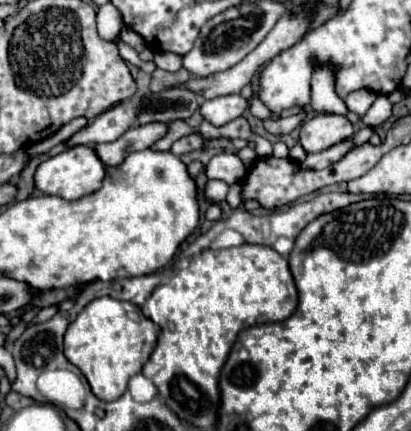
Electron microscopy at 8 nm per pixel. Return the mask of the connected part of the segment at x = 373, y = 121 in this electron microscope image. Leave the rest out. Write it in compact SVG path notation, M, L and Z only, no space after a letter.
M377 95L375 103L369 107L369 111L361 117L361 121L365 125L371 125L371 127L379 127L383 125L387 119L391 117L391 103L387 101L385 95Z

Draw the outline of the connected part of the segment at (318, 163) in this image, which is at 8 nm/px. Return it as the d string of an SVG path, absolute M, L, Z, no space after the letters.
M345 139L325 151L319 151L319 153L309 153L307 159L301 163L303 167L307 169L325 169L333 163L337 163L341 157L345 157L349 151L353 151L357 145L353 143L353 139Z

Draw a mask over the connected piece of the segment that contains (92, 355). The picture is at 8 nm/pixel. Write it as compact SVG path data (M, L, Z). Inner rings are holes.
M99 297L91 301L69 325L65 333L65 357L69 363L79 367L95 397L101 401L113 401L127 391L129 379L141 373L143 363L157 345L157 331L157 325L147 319L137 305L111 297Z

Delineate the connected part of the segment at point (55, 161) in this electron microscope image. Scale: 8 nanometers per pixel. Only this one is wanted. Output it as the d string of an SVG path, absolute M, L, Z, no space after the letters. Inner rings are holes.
M77 145L67 149L37 167L35 173L35 189L43 195L59 195L63 199L79 199L81 195L89 195L101 187L105 179L105 165L97 157L95 149L89 145Z

